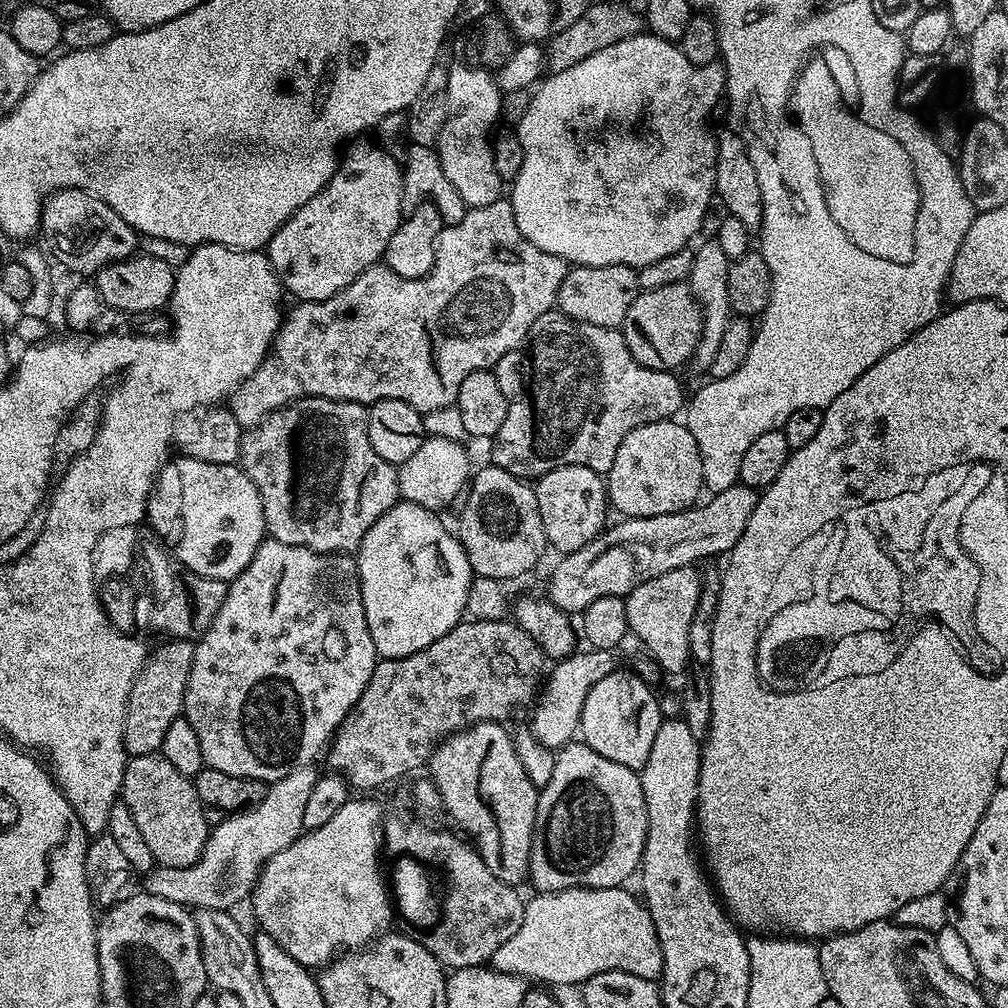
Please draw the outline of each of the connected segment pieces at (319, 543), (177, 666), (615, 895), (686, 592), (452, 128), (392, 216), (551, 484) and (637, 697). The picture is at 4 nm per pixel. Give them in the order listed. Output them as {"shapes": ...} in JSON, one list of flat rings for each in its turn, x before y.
{"shapes":[[[307,396,305,400,296,400,287,404,284,408,270,413,260,427,247,429,242,436,242,467,244,473,258,486,258,494,262,498,262,510,264,511,264,526,267,535,278,542,286,542,286,546,302,546,315,552,331,552,333,554,352,554,359,549,362,538,386,510,390,510,401,499,399,490,399,478,397,469,390,462,378,458,374,454,374,446,370,446,368,437,368,408,362,404,346,402,345,400,331,400,330,398,318,398]],[[168,638,165,641,165,644,157,652,153,651,145,660,142,670,136,676,132,695,128,698,128,713,124,719,124,751,129,757,160,752,162,738,166,738,166,734,174,721,181,719,184,710,186,682,190,682,190,670,194,666,196,645,191,640,179,638]],[[624,886,619,888,571,888,561,892,541,892,533,895,533,900,529,899,524,905,522,926,518,926,518,934,506,938,506,942,502,942,502,946,498,946,498,950,494,950,490,961,491,967,495,968,498,972,523,976,525,981,528,982,532,982,532,979,541,980,544,983,541,985,544,986,552,986,548,984,576,984,576,986,580,986,583,985,584,981,594,978,594,974,602,974,603,972,625,972,626,974,634,974,638,978,659,981,664,969,664,963,662,962,662,950,658,942,658,934,654,930,654,922,643,903,637,897,635,900,627,892,628,890]],[[690,567,670,570,670,574,658,574,658,578,642,582,642,586,634,586,632,593,624,597,629,633,637,636,653,652,651,655,659,669,672,676,680,671,683,673,692,660,690,624,694,622,694,614,698,610,702,583,701,573,696,571,695,567]],[[461,63,457,68,448,68,448,85,444,95,448,117,442,120,438,151,442,170,446,170,446,178,454,182,454,190,462,194,468,208,477,208,502,196,502,181,498,170,494,170,492,153,492,137,497,127,496,119,500,116,502,93,489,69]],[[353,143,347,151,343,153,342,159,337,163,336,172,330,178,330,182,326,182,326,186,318,194,314,194,314,198,310,198,310,202,306,202,306,206,302,206,297,212,287,220,280,229,274,234,274,238,270,238,266,255,268,261,272,263,272,269,276,272,276,277,280,279,283,291,288,292,297,301,301,300,325,300,334,294,338,294,338,290,342,290,346,286,350,286,350,282,354,282,354,278,358,278,358,274,362,274,362,270,366,270,371,264,379,264,383,261,384,251,390,242,390,237,394,235,394,230,398,230,404,207,402,206,402,194,404,193,404,173,402,171,401,161,394,159,379,143,372,144,356,144]],[[558,466,558,470,550,470,539,476,534,487,538,498,538,514,542,514,542,530,546,530,548,543,553,549,557,548,557,553,567,554,575,548,586,546,591,540,595,540,609,523,608,490,605,477,599,472,586,466]],[[615,670,592,686,586,695,580,718,578,732,583,743,588,744,590,750,598,750,602,758,618,762,618,766,637,770,644,768,646,758,650,758,650,745,658,735,658,726,662,722,657,693,648,688,651,688,649,681,632,670]]]}

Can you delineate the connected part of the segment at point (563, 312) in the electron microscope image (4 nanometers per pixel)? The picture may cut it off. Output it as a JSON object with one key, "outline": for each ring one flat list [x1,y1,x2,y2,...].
{"outline":[[572,266,569,267,566,278,562,278,562,286,558,286,558,294,556,295,556,308,561,316,568,316,571,320,578,322,586,322,594,326,606,326,607,328,620,328,626,318,626,310,630,310,630,302,634,302,634,298,642,291,638,278,636,277,637,269,630,266]]}

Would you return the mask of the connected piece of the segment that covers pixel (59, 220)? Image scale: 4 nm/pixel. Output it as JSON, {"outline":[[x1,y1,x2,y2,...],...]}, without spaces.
{"outline":[[63,188,44,201,40,232,50,248,49,253,80,278,93,277,114,261,127,260,138,248,138,234,117,211,110,209,91,192,80,188]]}

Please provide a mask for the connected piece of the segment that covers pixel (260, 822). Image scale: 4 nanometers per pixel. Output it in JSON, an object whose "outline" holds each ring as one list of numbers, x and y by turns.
{"outline":[[303,764,301,768,290,770,290,774,286,774,281,780,271,781,267,785,262,802,258,802,253,808,245,808,243,812,234,812,223,817,224,820,220,825,213,827,208,833,208,841,202,850,202,854,198,858,198,862,194,866,186,866,185,868,165,868,163,866,153,867,152,871,143,873,142,888,143,891,154,894,158,898,166,898,166,902,178,902,184,905,189,910,199,910,201,908,209,908,210,910,232,910,235,909,235,904,240,904,249,899,252,895,253,888,256,887,256,880,260,877,260,872,266,866,266,862,270,858,274,858,274,854,278,854,278,850,286,850,286,846,290,846,297,838,305,831,304,823,302,822,302,813,306,810,306,801,309,800,310,794,314,791,314,786,318,779,318,772,315,772,315,767,312,764]]}

